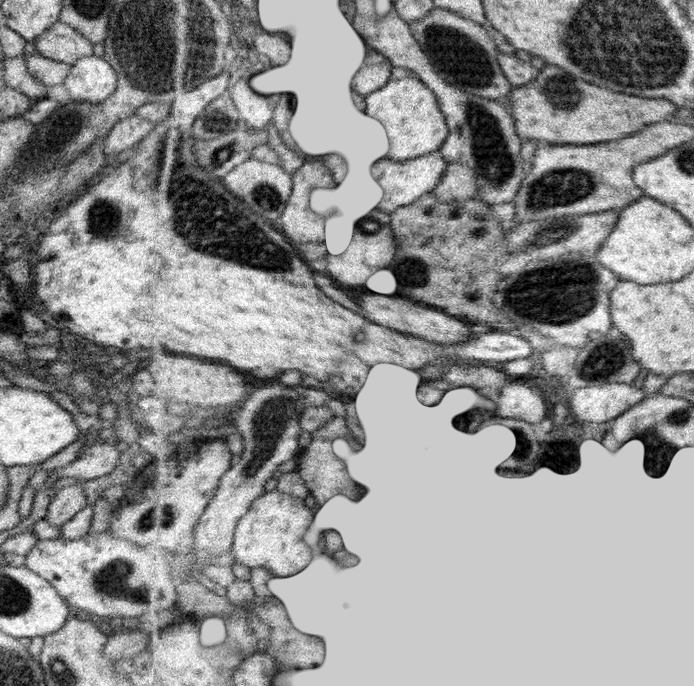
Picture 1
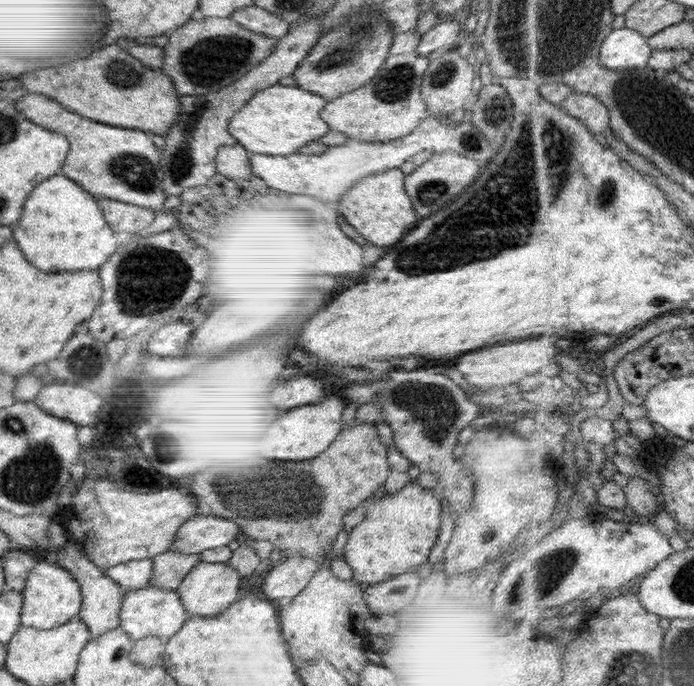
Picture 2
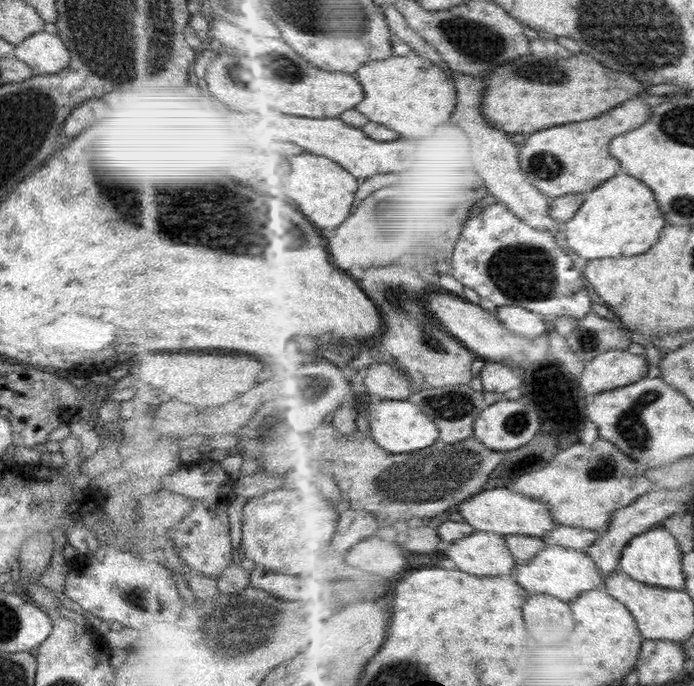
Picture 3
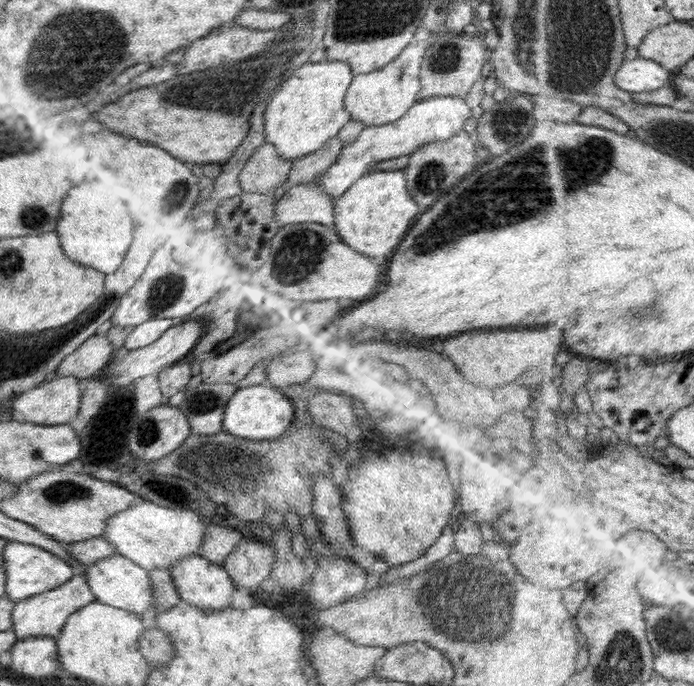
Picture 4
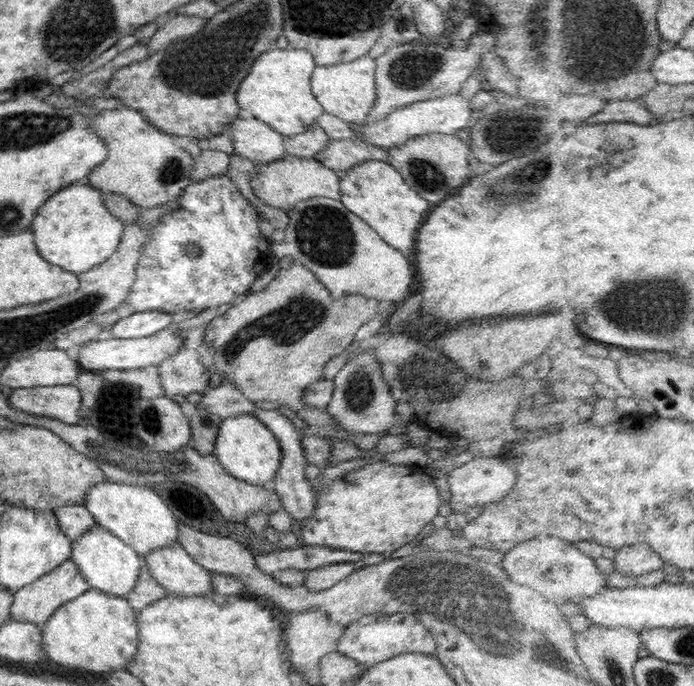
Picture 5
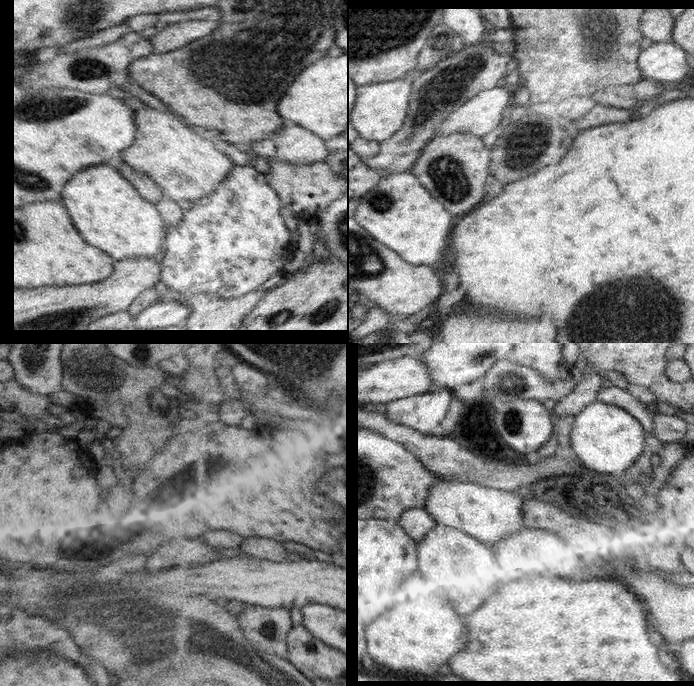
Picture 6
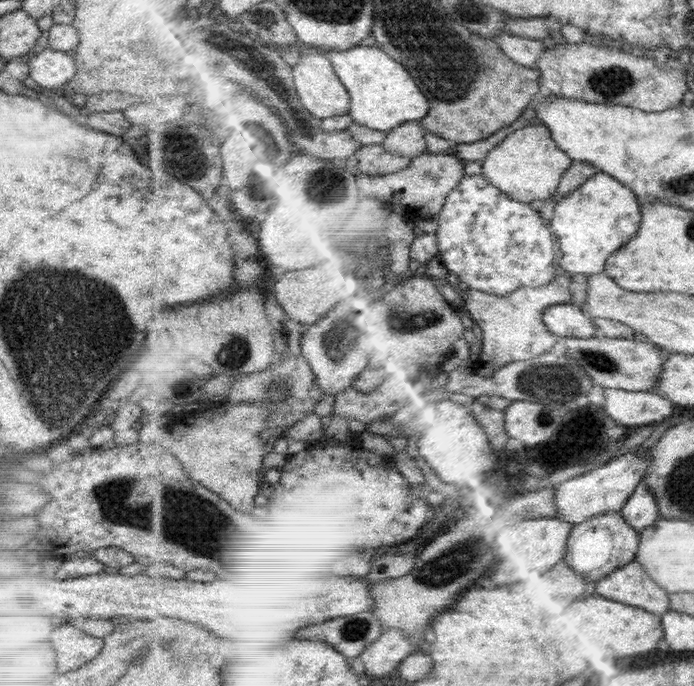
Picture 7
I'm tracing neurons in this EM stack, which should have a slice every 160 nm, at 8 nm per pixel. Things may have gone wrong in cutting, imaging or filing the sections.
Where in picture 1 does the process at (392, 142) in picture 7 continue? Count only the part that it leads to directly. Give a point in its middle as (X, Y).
(459, 185)

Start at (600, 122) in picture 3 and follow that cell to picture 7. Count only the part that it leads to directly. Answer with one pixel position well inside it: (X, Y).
(527, 166)

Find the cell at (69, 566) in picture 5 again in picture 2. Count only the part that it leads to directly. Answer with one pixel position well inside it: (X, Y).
(41, 659)

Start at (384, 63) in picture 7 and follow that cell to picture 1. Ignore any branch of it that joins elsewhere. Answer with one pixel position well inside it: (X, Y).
(406, 120)

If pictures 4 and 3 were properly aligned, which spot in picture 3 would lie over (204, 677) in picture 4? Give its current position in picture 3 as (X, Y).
(497, 629)

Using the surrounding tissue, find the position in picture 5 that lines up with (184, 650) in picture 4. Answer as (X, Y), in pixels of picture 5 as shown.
(176, 649)

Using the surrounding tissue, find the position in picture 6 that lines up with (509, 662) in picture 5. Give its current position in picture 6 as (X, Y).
(161, 662)

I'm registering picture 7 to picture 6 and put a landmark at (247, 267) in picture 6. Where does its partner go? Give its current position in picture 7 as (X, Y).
(480, 268)

